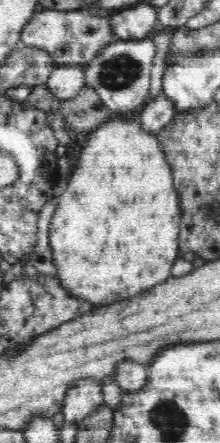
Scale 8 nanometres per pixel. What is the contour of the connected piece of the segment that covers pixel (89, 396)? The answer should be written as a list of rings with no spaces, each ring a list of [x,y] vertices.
[[[81,380],[65,397],[62,408],[66,423],[75,425],[90,417],[104,403],[104,393],[95,380]]]

